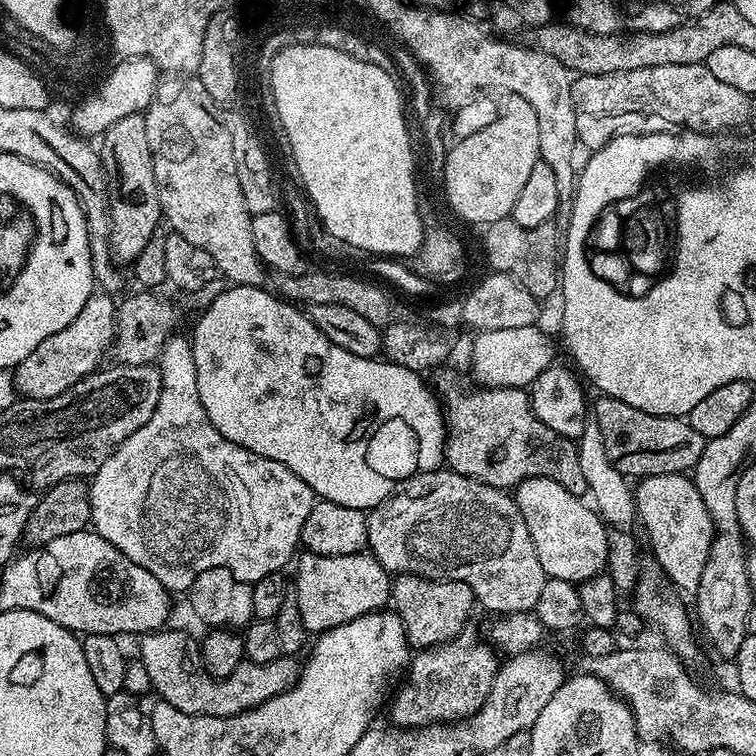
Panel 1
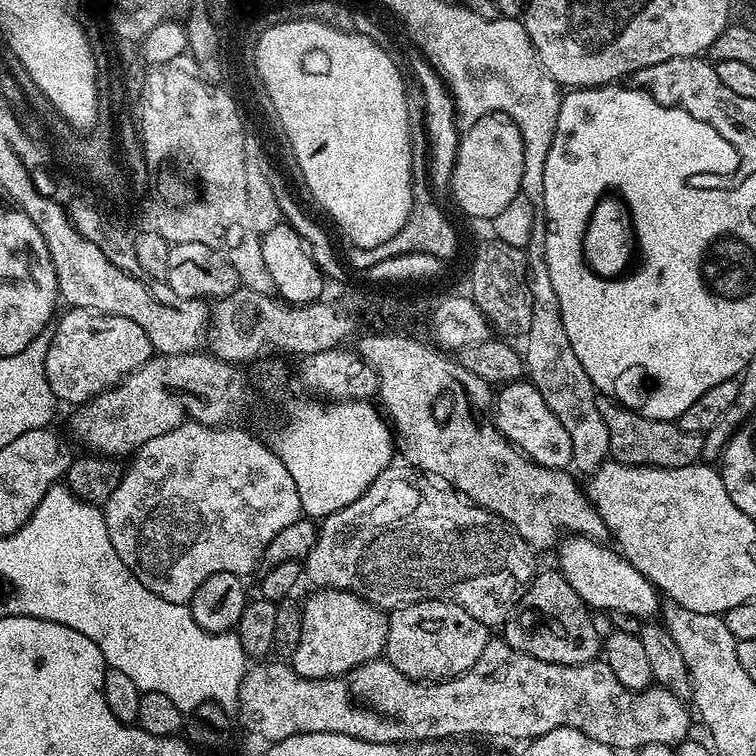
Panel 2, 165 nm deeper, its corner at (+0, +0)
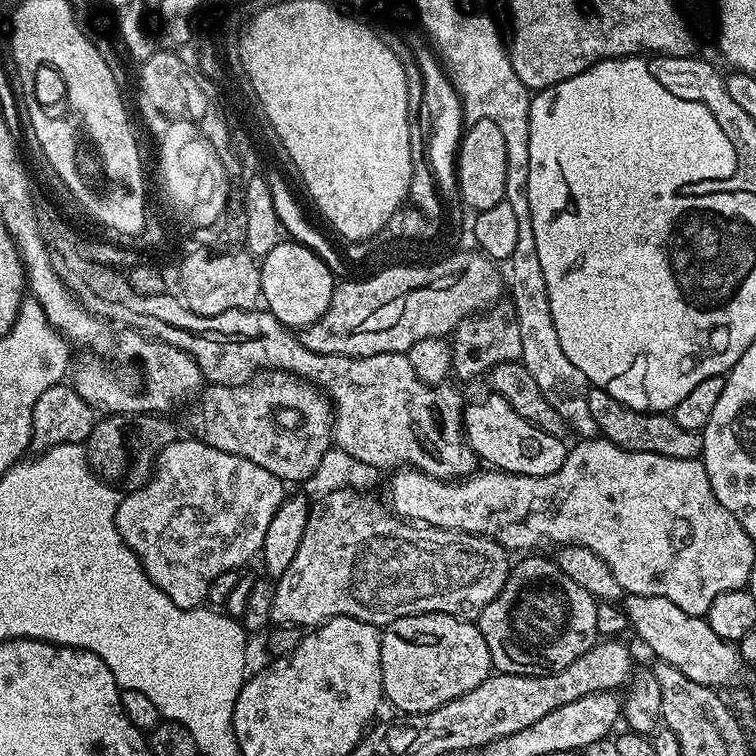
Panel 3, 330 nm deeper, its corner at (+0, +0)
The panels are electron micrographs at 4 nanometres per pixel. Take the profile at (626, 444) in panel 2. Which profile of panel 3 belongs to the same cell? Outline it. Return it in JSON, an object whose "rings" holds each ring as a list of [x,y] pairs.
{"rings":[[[589,387],[590,415],[596,423],[597,433],[603,439],[614,442],[622,450],[662,454],[672,460],[694,460],[704,451],[704,437],[694,430],[682,430],[671,415],[662,412],[639,412],[606,394],[604,388]]]}

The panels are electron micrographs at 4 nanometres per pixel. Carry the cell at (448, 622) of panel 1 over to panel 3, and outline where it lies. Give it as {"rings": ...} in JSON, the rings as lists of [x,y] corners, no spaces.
{"rings":[[[427,612],[421,616],[403,616],[394,622],[383,625],[380,633],[380,665],[382,666],[382,682],[384,683],[384,700],[392,703],[397,708],[397,713],[407,714],[408,716],[417,716],[419,712],[429,712],[470,690],[474,690],[485,678],[493,671],[490,650],[486,646],[486,638],[482,638],[479,627],[473,621],[466,620],[450,614],[441,612]]]}

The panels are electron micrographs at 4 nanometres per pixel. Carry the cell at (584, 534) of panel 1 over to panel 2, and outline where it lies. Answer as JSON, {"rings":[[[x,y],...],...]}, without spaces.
{"rings":[[[568,534],[559,541],[560,565],[558,571],[566,578],[566,582],[583,598],[584,603],[592,610],[603,610],[609,614],[614,610],[626,610],[626,614],[634,614],[641,618],[652,618],[661,611],[662,596],[655,585],[651,584],[625,556],[621,556],[615,547],[607,548],[607,543],[591,540],[589,536]]]}

